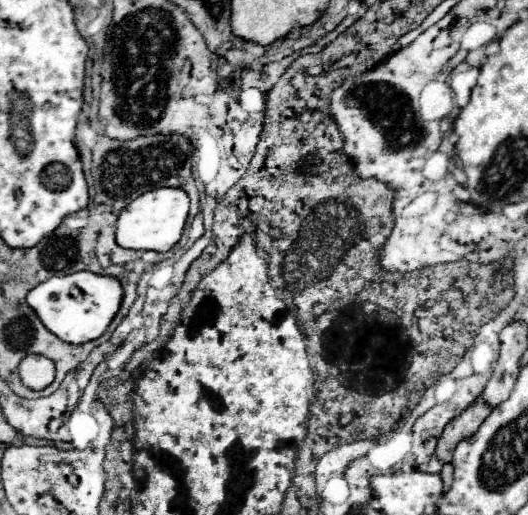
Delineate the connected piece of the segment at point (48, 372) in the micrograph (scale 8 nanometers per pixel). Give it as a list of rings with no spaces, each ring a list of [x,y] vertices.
[[[27,354],[21,360],[17,374],[19,374],[19,380],[23,382],[23,386],[27,386],[31,390],[43,390],[53,382],[55,366],[49,358],[41,356],[41,354]]]

